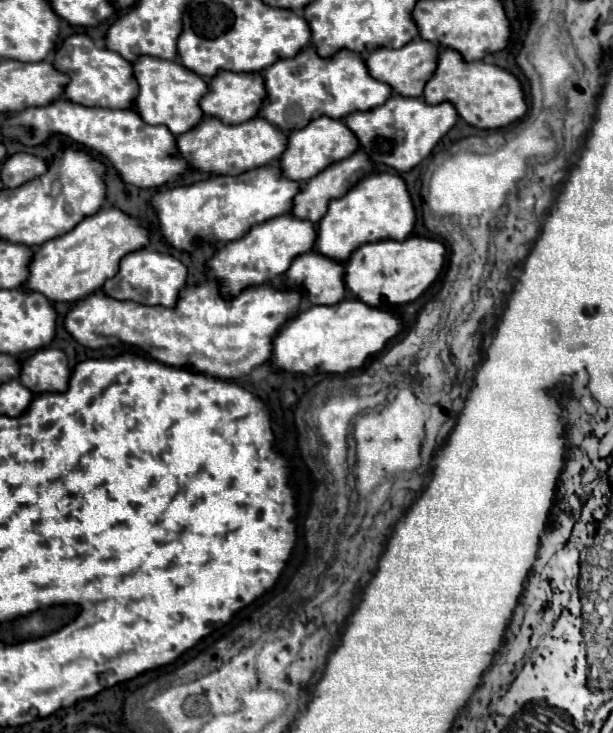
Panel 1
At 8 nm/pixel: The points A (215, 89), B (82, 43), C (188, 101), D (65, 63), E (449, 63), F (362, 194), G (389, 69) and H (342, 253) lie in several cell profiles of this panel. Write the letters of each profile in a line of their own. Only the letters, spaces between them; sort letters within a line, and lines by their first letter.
A
B D
C
E
F H
G

